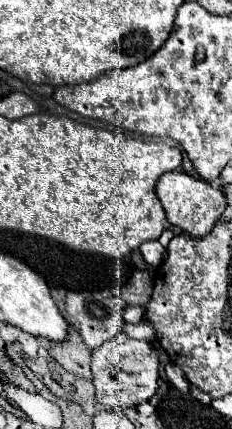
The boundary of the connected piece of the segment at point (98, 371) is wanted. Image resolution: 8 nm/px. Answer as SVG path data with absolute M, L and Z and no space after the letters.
M119 333L117 337L105 341L101 347L93 349L91 359L95 397L101 405L109 409L135 407L139 401L147 401L157 391L159 379L159 355L157 349L147 341L137 341Z

